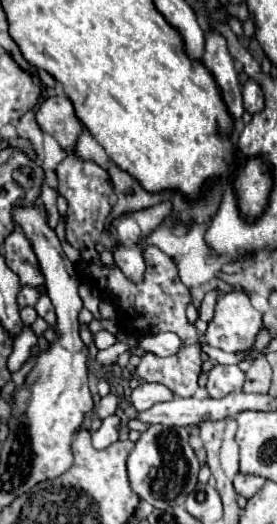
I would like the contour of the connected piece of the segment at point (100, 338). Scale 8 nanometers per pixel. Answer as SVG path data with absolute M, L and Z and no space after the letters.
M101 330L93 335L93 341L99 350L112 346L116 341L116 336L106 330Z

